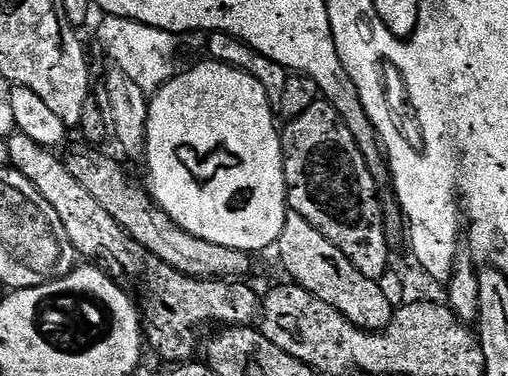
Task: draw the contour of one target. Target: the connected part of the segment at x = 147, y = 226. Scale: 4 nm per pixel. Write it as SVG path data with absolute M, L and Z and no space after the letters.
M93 147L84 148L73 149L69 154L64 154L63 160L67 171L71 171L71 175L75 175L75 179L79 179L79 183L83 183L83 187L87 187L87 191L91 191L91 195L95 195L95 199L99 199L99 207L104 207L107 215L111 215L115 219L115 223L119 223L119 227L126 229L148 251L149 256L158 257L160 261L167 263L171 268L178 269L180 273L191 275L195 279L236 282L238 279L248 278L245 276L252 271L253 261L249 258L252 256L246 250L223 247L219 243L207 243L207 239L199 239L195 235L183 231L157 206L152 196L142 186L141 190L129 178L128 171L115 158L108 157L107 154L101 153L105 151L98 151Z

